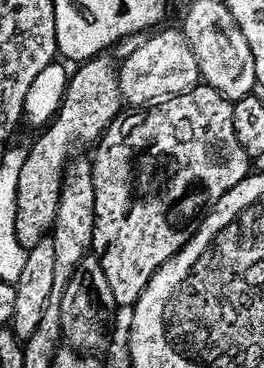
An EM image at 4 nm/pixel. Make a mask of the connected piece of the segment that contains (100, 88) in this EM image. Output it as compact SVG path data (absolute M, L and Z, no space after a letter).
M105 54L95 55L93 59L77 64L78 72L69 76L66 96L62 98L58 112L41 132L43 135L26 147L20 181L16 181L16 241L20 241L27 252L40 245L40 241L47 238L54 228L62 178L66 164L72 158L70 143L78 143L83 139L87 145L93 144L111 126L110 122L117 117L118 110L124 107L118 84L118 68L115 60L106 58L110 57Z

